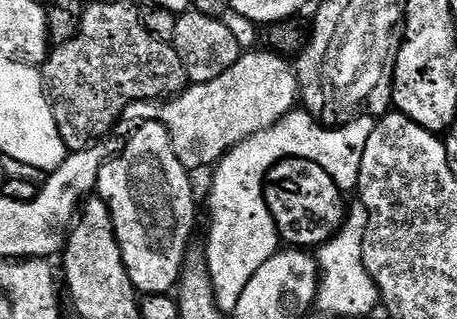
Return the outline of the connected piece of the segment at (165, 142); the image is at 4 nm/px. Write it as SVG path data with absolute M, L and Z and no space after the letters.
M157 119L144 122L127 139L126 146L111 157L100 171L97 196L105 201L110 212L124 267L134 288L143 294L169 294L182 275L182 263L188 251L187 246L182 245L189 241L190 224L194 221L193 215L190 214L194 209L194 189L190 186L190 177L191 174L180 163L172 147L170 132Z

